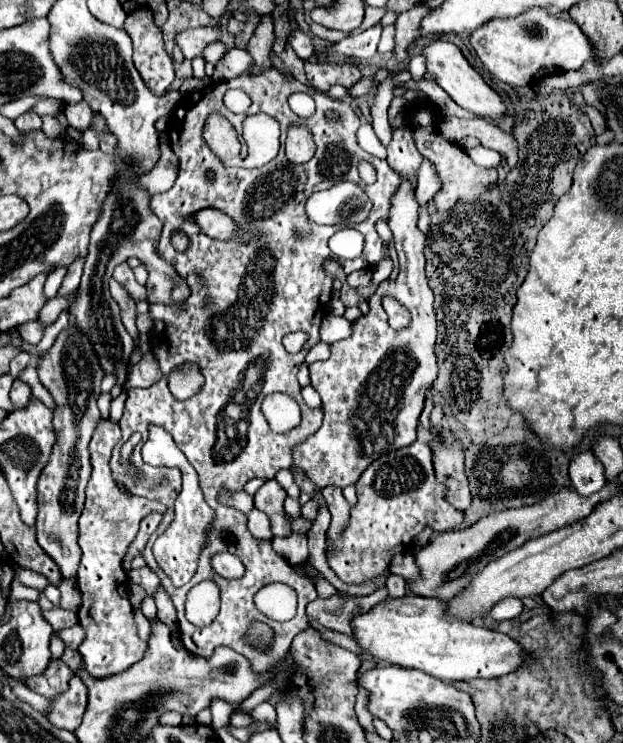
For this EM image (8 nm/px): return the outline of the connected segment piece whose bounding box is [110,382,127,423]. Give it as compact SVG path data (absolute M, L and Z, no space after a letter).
M126 382L122 386L122 389L121 394L117 398L113 399L110 404L110 419L116 423L119 422L124 411L125 401L127 398Z

